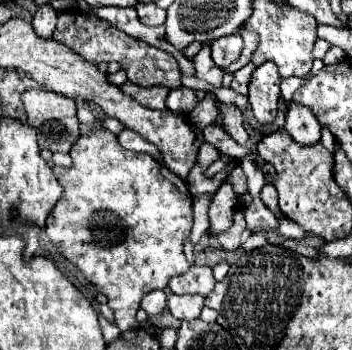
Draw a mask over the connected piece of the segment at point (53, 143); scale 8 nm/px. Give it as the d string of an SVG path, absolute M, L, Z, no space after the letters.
M30 88L22 94L22 104L26 108L28 124L38 134L38 146L46 148L50 152L68 154L72 144L80 136L80 122L76 118L76 100L68 98L68 96L62 96L62 94L56 94L56 92L50 92L50 90Z

